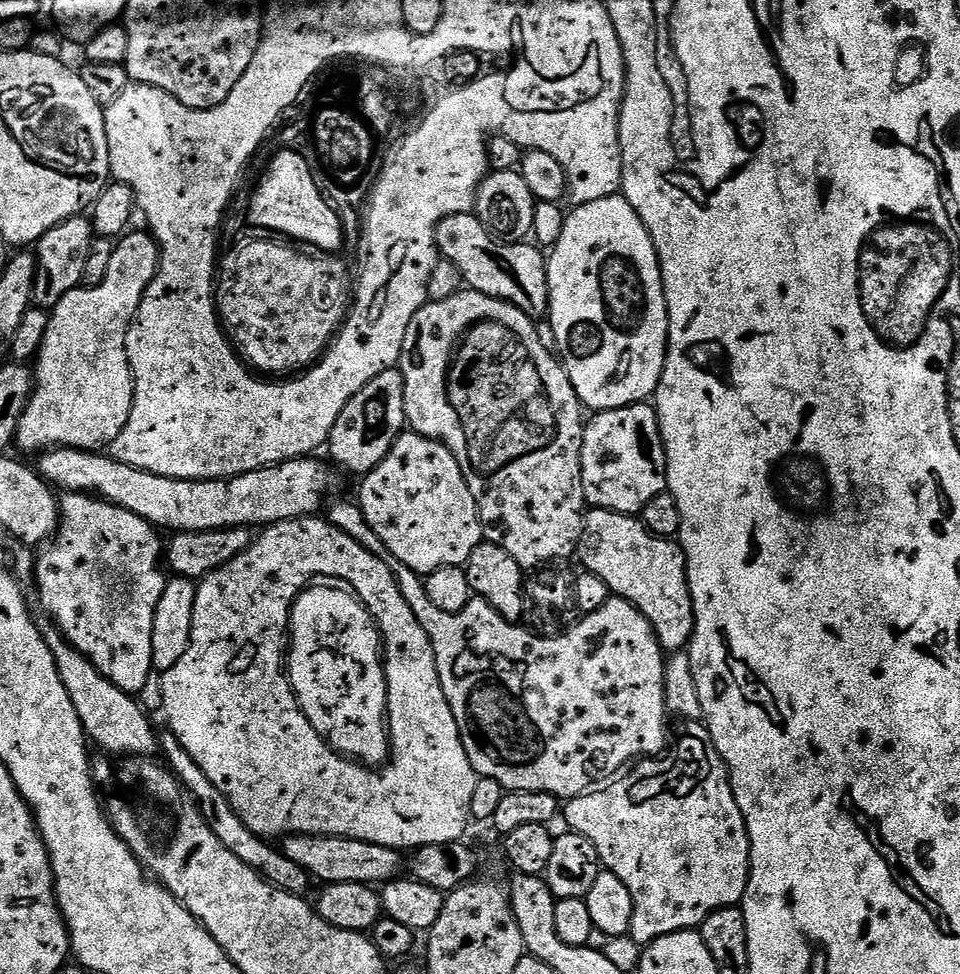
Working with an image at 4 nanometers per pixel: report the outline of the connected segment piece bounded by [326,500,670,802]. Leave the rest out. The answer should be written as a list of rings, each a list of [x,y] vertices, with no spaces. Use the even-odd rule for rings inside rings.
[[[336,500],[331,504],[332,501],[326,508],[328,523],[342,530],[342,534],[353,536],[370,554],[386,562],[398,582],[398,590],[402,590],[402,598],[414,610],[422,630],[426,630],[446,702],[450,702],[462,746],[466,746],[477,777],[494,778],[509,792],[545,792],[567,802],[589,791],[592,780],[600,780],[619,768],[627,769],[637,758],[655,758],[667,749],[664,747],[668,744],[670,713],[664,697],[666,653],[650,622],[630,602],[608,599],[597,612],[580,618],[584,620],[578,621],[565,636],[537,634],[520,624],[511,624],[479,598],[473,598],[457,612],[438,610],[426,598],[420,575],[398,562],[386,550],[382,538],[370,530],[370,522],[366,522],[359,503]]]

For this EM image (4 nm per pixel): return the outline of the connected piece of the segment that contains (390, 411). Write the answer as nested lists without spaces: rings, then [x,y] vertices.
[[[399,367],[378,374],[378,378],[366,382],[366,386],[346,402],[346,410],[338,414],[338,422],[334,422],[334,430],[328,435],[326,445],[326,452],[332,455],[331,463],[337,469],[353,472],[357,478],[367,476],[383,462],[386,454],[390,454],[394,442],[405,431],[405,414],[406,398]]]

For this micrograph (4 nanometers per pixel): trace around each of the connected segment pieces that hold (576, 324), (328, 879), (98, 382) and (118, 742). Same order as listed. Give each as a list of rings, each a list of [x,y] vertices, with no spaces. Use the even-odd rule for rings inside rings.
[[[622,194],[610,198],[598,198],[598,202],[576,204],[573,209],[573,212],[569,211],[565,215],[562,238],[558,238],[558,242],[550,249],[550,255],[547,257],[548,316],[550,321],[552,320],[552,336],[556,339],[557,349],[555,348],[555,351],[568,371],[570,382],[585,409],[609,412],[615,408],[645,403],[656,395],[656,387],[659,386],[664,373],[664,359],[668,353],[668,303],[664,297],[664,283],[660,273],[660,263],[654,250],[654,242],[642,222],[642,218],[638,218],[634,206],[630,206],[630,202],[626,202],[626,198]]]
[[[299,834],[287,837],[283,841],[282,851],[290,862],[302,866],[313,881],[320,880],[321,885],[341,884],[342,882],[358,882],[383,886],[389,880],[395,880],[405,871],[406,860],[399,848],[387,848],[374,842],[355,840],[345,836],[301,836]]]
[[[129,231],[119,237],[110,258],[106,278],[93,288],[83,286],[70,290],[62,302],[51,309],[46,338],[34,361],[34,387],[26,410],[18,422],[15,447],[24,452],[43,453],[53,448],[79,448],[81,452],[99,453],[111,449],[130,418],[136,384],[132,380],[130,362],[126,358],[126,334],[140,309],[142,298],[160,271],[160,245],[147,231]]]
[[[41,619],[39,625],[46,646],[50,646],[50,654],[54,654],[62,686],[66,686],[66,694],[70,694],[70,702],[74,702],[78,710],[85,737],[95,747],[97,744],[102,751],[109,752],[104,753],[109,757],[151,757],[152,751],[155,753],[158,748],[158,732],[152,729],[152,724],[148,721],[151,720],[149,713],[141,708],[139,699],[135,695],[123,692],[118,686],[114,686],[114,682],[107,680],[82,653],[74,650],[74,646],[64,639],[60,629],[51,619]]]

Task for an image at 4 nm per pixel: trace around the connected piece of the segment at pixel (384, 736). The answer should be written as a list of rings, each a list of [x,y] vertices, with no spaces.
[[[309,586],[296,599],[290,621],[290,641],[286,656],[286,671],[292,691],[316,733],[340,755],[349,757],[365,768],[379,769],[390,759],[388,739],[388,682],[384,674],[385,661],[379,647],[372,648],[374,621],[359,596],[347,587],[316,588]]]

